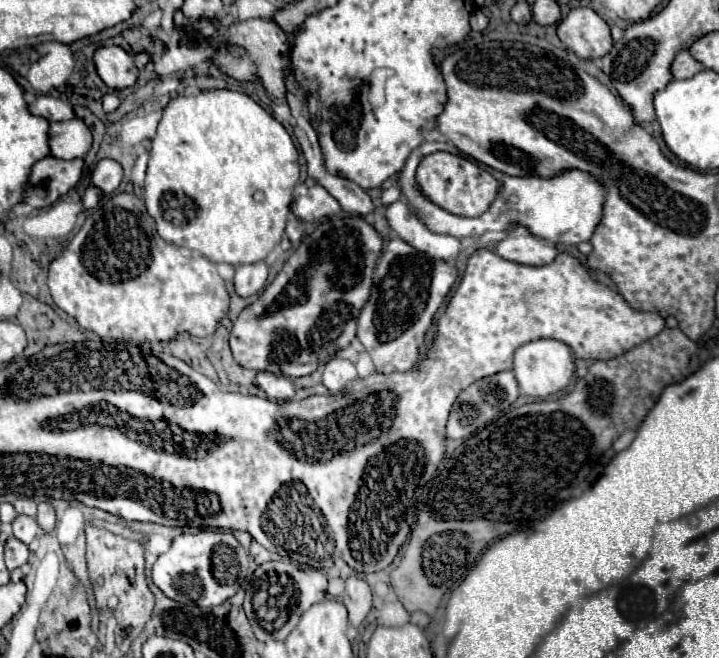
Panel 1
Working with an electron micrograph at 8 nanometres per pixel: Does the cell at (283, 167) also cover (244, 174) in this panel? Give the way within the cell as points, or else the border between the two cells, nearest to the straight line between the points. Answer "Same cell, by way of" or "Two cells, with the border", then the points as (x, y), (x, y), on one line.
Same cell, by way of (263, 162)

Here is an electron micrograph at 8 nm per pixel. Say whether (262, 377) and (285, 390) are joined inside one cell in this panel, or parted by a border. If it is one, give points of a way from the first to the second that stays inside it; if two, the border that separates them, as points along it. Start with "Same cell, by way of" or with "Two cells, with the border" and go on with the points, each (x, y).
Same cell, by way of (273, 384)

